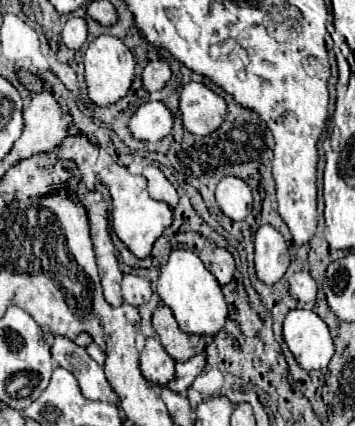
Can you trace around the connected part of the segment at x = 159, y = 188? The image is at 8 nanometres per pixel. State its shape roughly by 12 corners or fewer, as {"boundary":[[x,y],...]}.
{"boundary":[[155,163],[143,169],[149,195],[177,207],[177,189]]}

